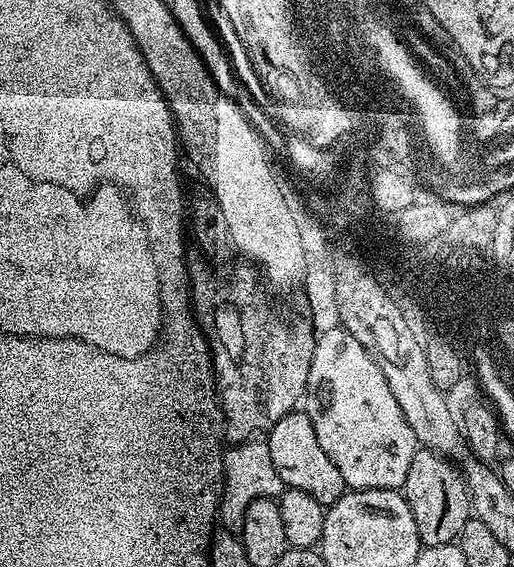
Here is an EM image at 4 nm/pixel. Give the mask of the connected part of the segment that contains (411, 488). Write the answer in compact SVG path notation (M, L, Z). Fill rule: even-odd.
M420 448L414 460L410 460L410 472L406 472L402 493L410 504L410 512L414 512L414 524L418 524L418 536L424 546L456 542L462 528L466 528L468 519L473 517L472 501L468 499L464 475L453 463L452 467L448 462L451 461L445 455Z

